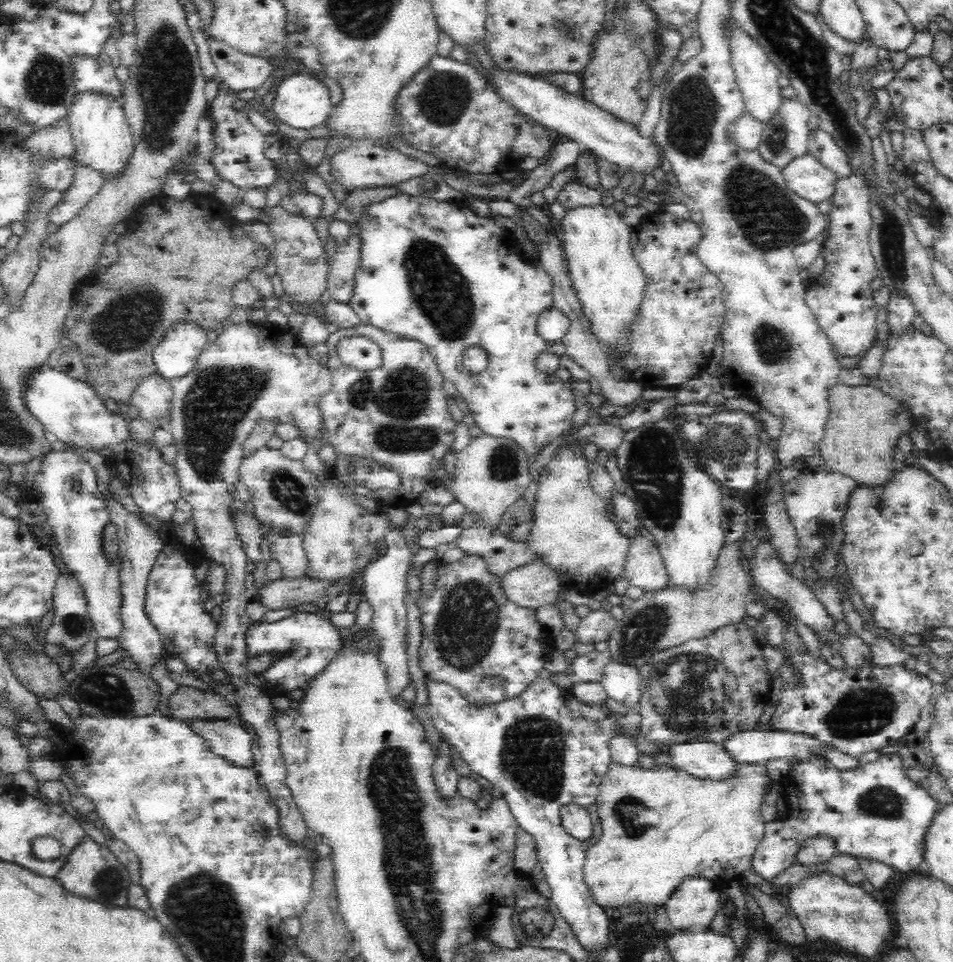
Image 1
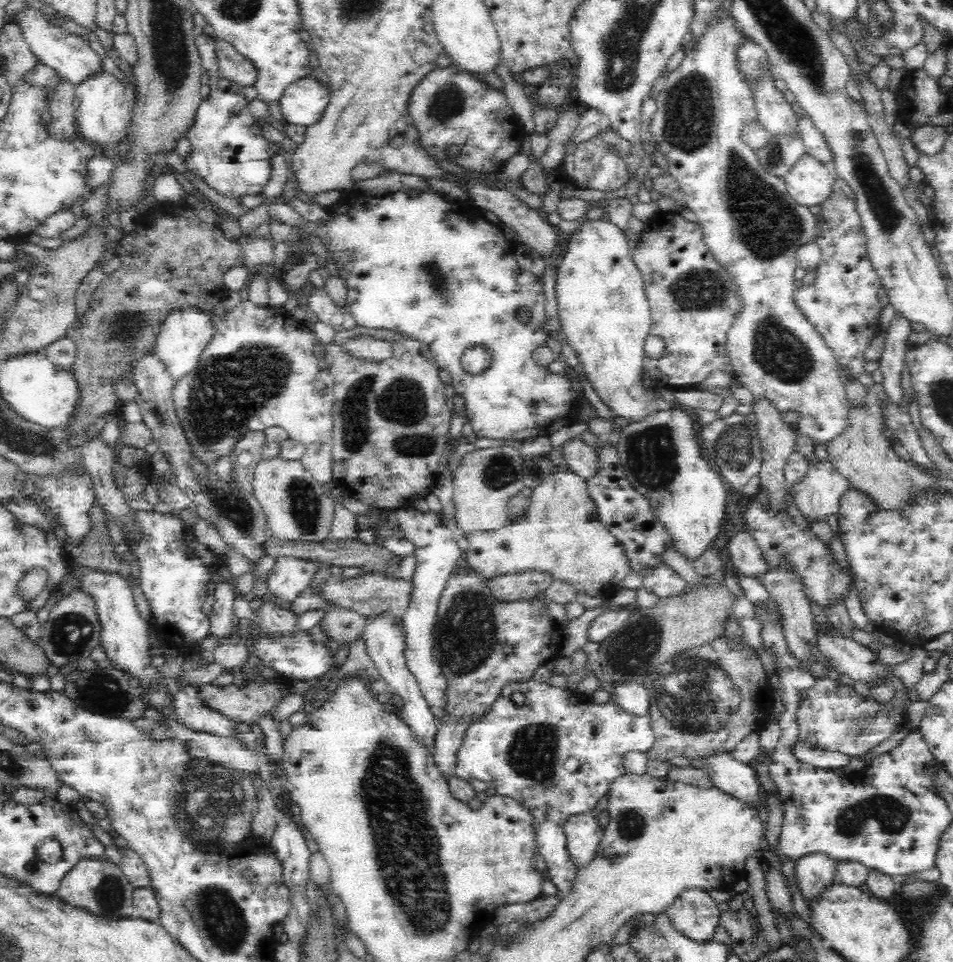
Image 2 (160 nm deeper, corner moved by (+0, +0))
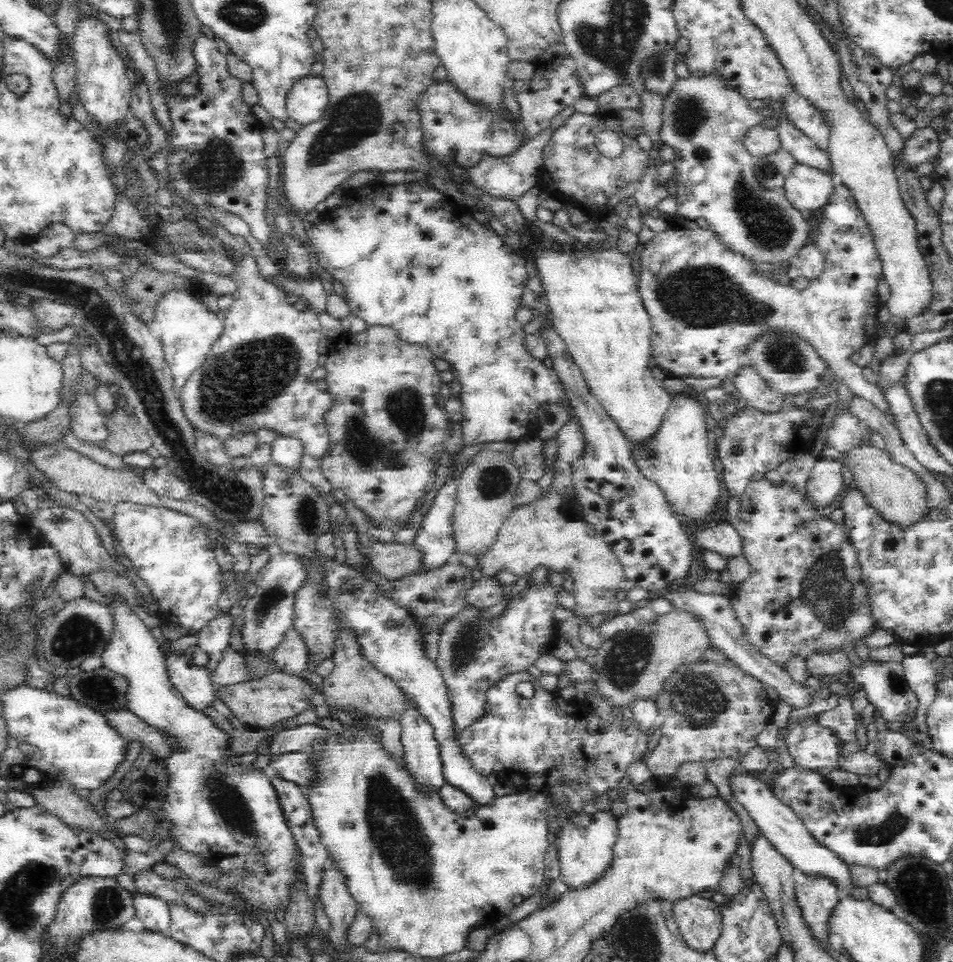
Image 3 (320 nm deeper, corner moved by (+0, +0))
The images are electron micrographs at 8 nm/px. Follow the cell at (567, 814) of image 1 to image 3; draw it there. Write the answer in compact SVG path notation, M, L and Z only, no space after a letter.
M597 811L592 815L584 812L575 814L562 828L557 844L560 865L560 879L568 887L584 887L610 864L614 842L616 842L617 822L610 811Z

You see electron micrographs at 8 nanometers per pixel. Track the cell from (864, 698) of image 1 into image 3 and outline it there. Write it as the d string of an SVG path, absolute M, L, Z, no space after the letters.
M816 715L802 718L786 736L788 753L794 764L821 772L826 776L838 768L843 741L836 731L825 728Z

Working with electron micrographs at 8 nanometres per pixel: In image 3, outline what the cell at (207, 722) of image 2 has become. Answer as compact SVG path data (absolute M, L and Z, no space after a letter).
M165 650L164 656L166 658L166 668L169 679L186 701L186 705L188 705L191 710L196 710L206 715L208 708L217 705L210 672L208 672L207 668L198 668L195 658L191 659L184 652Z

